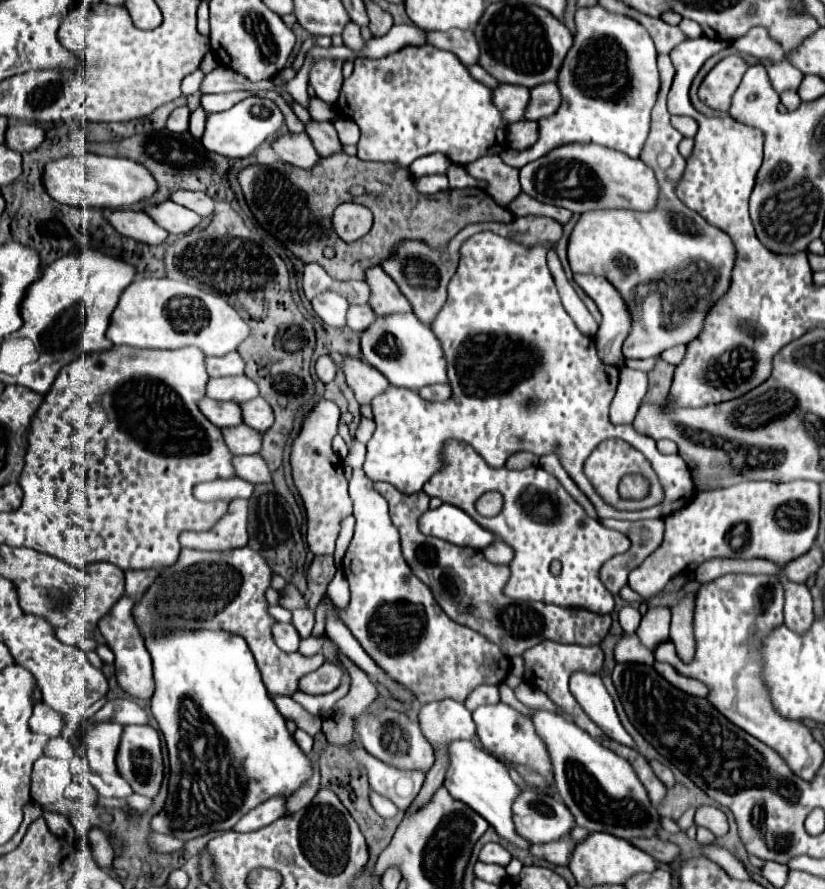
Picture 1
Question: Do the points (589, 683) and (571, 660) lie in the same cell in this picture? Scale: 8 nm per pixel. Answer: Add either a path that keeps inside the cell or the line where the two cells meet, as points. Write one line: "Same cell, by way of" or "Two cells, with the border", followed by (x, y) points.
Two cells, with the border (599, 674), (575, 672), (571, 676), (569, 688), (577, 699), (579, 706), (585, 711), (585, 714), (601, 728), (606, 737)

